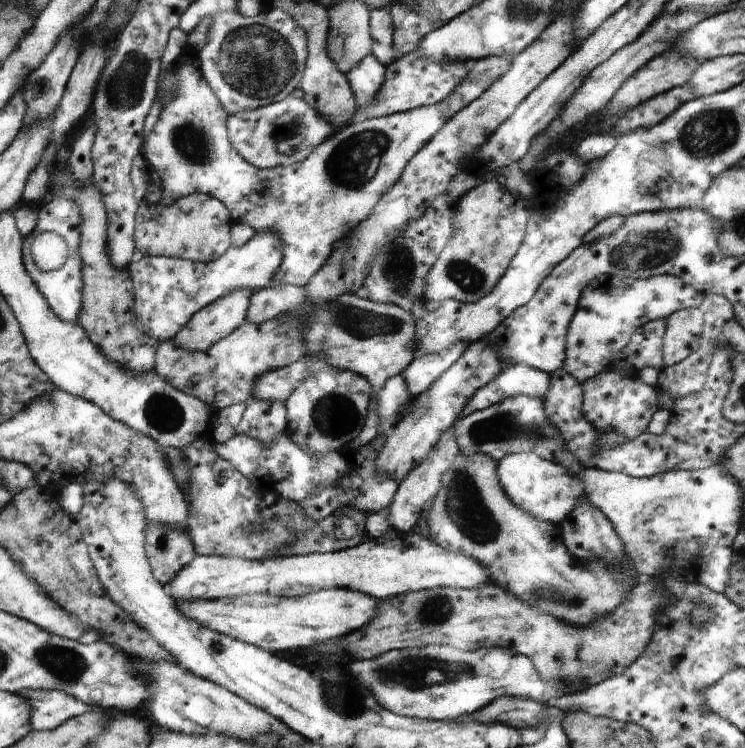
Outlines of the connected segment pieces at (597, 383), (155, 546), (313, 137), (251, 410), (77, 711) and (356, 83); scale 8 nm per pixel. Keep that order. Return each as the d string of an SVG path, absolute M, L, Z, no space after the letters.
M609 369L604 374L592 378L592 382L584 381L582 384L583 404L582 416L599 432L618 432L620 436L635 439L642 432L646 432L652 414L658 410L656 390L644 384L634 374L620 374Z
M147 524L146 536L147 559L163 586L170 585L197 556L191 536L176 526Z
M290 95L286 96L282 102L272 102L268 106L230 116L227 122L227 131L230 132L231 144L236 146L236 151L240 155L244 154L244 158L248 158L248 162L252 162L252 166L274 168L274 166L290 166L294 162L302 162L306 156L310 156L334 134L335 128L310 104Z
M256 400L244 410L236 432L270 444L286 430L286 410L284 402Z
M28 690L25 695L32 704L32 729L50 731L59 729L70 718L81 717L91 706L63 691Z
M371 54L354 69L348 70L346 76L355 99L358 100L359 106L364 108L376 102L376 98L379 97L380 90L387 82L387 68Z

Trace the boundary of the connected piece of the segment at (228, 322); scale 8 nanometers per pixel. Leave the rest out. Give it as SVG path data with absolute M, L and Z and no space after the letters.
M236 290L236 294L212 302L208 310L200 310L202 314L196 314L196 318L188 322L186 330L178 330L180 338L176 342L185 350L208 351L244 323L251 297L250 290Z

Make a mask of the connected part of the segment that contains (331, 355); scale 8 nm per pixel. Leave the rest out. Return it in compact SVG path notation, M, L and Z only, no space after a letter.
M342 294L340 298L332 298L316 305L318 308L309 314L307 330L304 330L307 353L319 357L324 363L338 371L354 371L363 375L373 387L373 400L376 400L376 392L386 385L388 380L404 373L417 356L415 317L410 311L404 311L400 306L380 304L372 300L358 298L354 294Z

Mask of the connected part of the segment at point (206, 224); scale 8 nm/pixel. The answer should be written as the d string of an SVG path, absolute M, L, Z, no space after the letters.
M193 193L175 205L140 204L135 226L135 244L144 256L176 257L191 262L214 262L231 245L230 230L237 223L230 210L211 195Z

